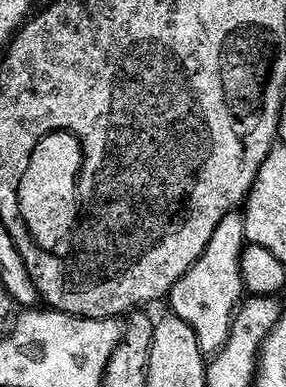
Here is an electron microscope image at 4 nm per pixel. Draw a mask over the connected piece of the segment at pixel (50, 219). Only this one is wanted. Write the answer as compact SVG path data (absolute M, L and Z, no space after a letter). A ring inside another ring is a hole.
M55 131L34 149L18 189L20 216L26 229L42 250L55 252L72 235L76 218L82 215L82 188L80 170L84 164L84 151L80 148L80 138L68 131Z

